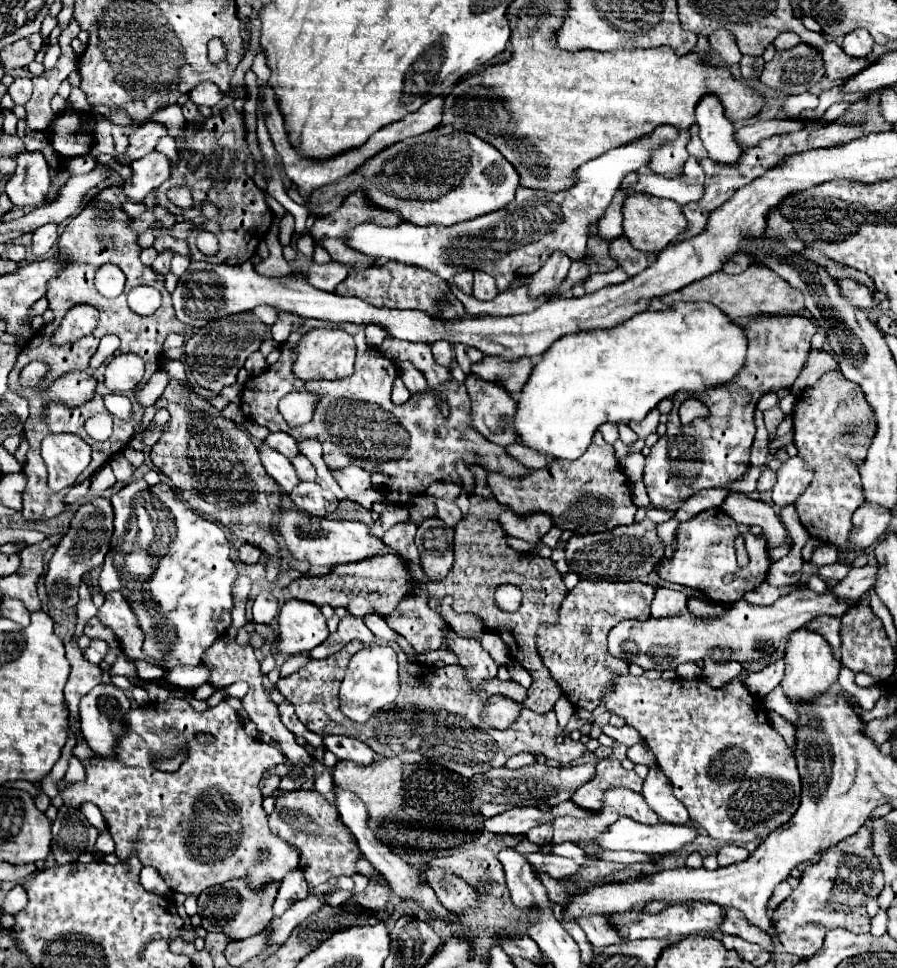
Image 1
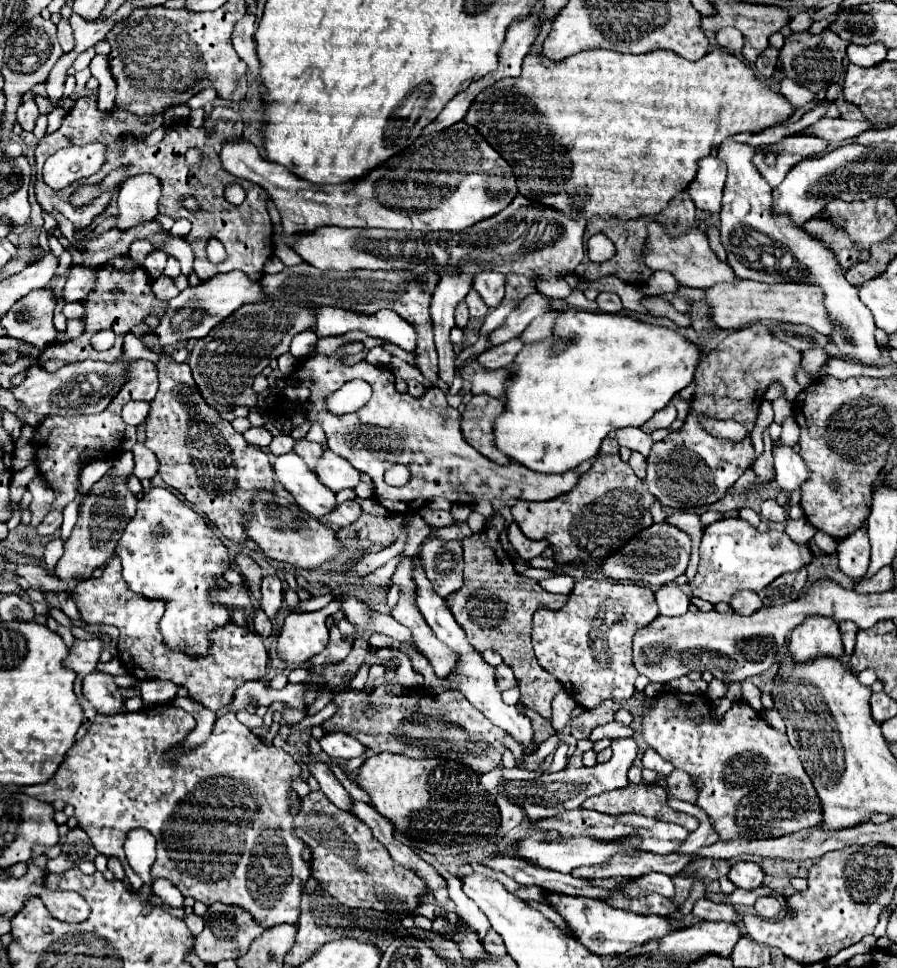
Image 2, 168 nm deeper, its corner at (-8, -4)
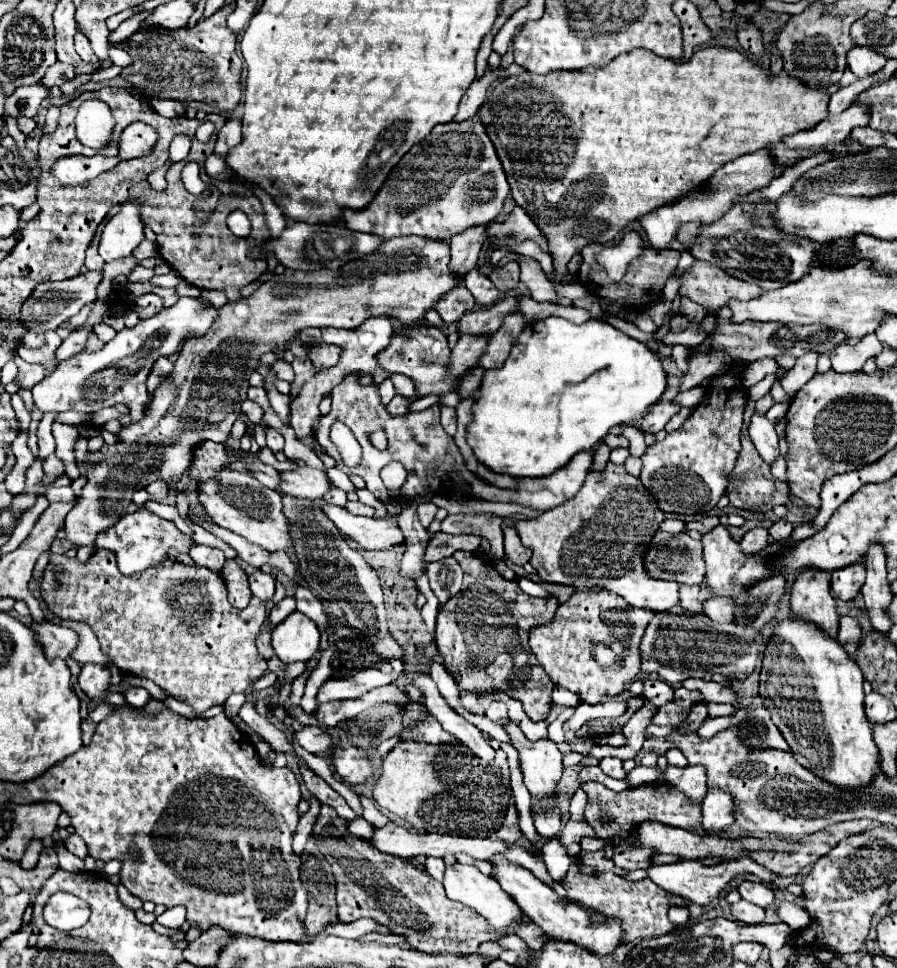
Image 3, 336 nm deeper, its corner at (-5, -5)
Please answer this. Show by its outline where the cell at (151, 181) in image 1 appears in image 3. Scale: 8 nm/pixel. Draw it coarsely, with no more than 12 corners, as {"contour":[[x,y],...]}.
{"contour":[[138,199],[120,203],[104,225],[98,251],[106,263],[144,241]]}

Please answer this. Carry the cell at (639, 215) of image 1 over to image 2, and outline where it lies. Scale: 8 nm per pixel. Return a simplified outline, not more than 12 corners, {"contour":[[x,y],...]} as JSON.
{"contour":[[649,224],[645,264],[685,288],[735,282],[699,228],[671,238]]}

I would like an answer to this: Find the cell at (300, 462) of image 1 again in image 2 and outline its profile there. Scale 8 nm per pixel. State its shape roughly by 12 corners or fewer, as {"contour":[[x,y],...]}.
{"contour":[[297,440],[293,448],[313,470],[323,448],[309,440]]}

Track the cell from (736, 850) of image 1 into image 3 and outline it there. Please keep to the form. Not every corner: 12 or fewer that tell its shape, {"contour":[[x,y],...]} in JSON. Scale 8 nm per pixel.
{"contour":[[740,881],[742,899],[760,907],[774,905],[774,893],[764,883]]}

